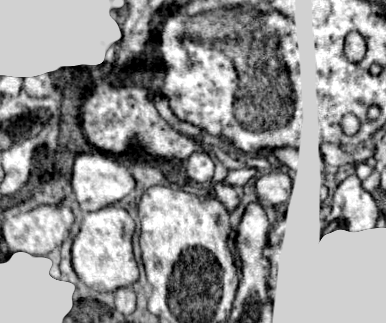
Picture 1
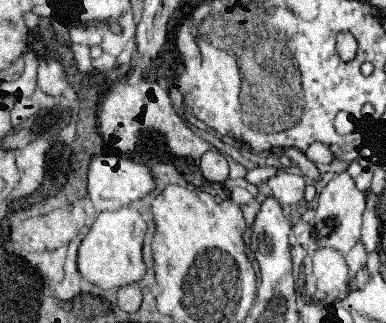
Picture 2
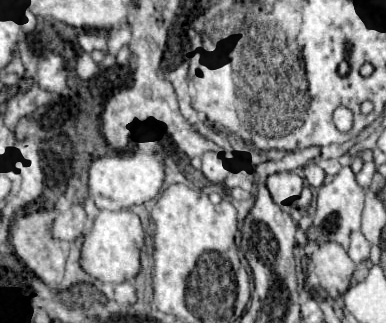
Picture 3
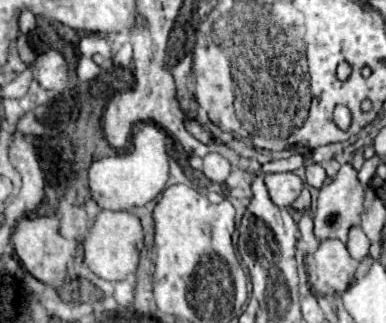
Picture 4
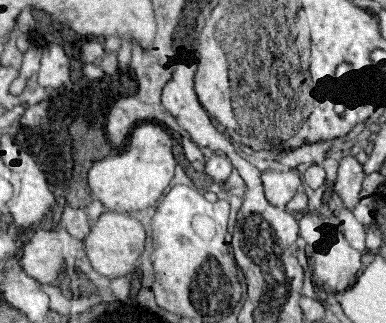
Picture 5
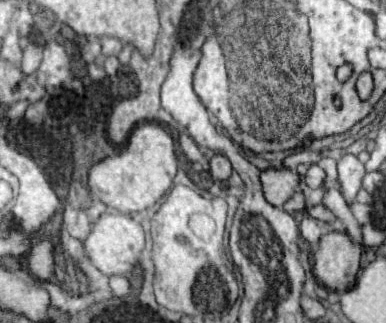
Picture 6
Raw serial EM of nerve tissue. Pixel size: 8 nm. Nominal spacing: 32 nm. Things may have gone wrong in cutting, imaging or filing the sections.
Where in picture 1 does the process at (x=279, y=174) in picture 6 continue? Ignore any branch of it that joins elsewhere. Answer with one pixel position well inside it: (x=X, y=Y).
(x=275, y=188)

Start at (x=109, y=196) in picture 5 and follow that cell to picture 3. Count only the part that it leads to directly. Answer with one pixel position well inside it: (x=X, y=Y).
(x=117, y=182)

